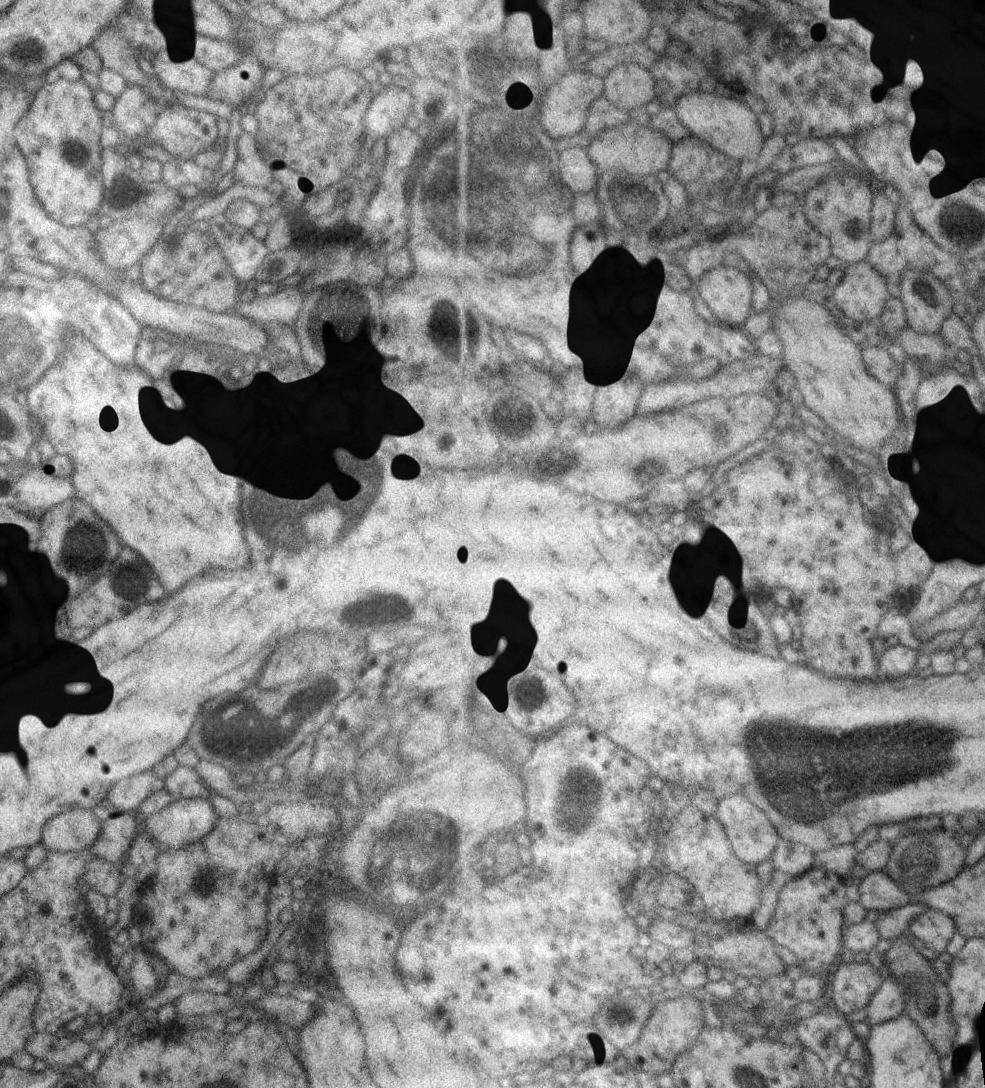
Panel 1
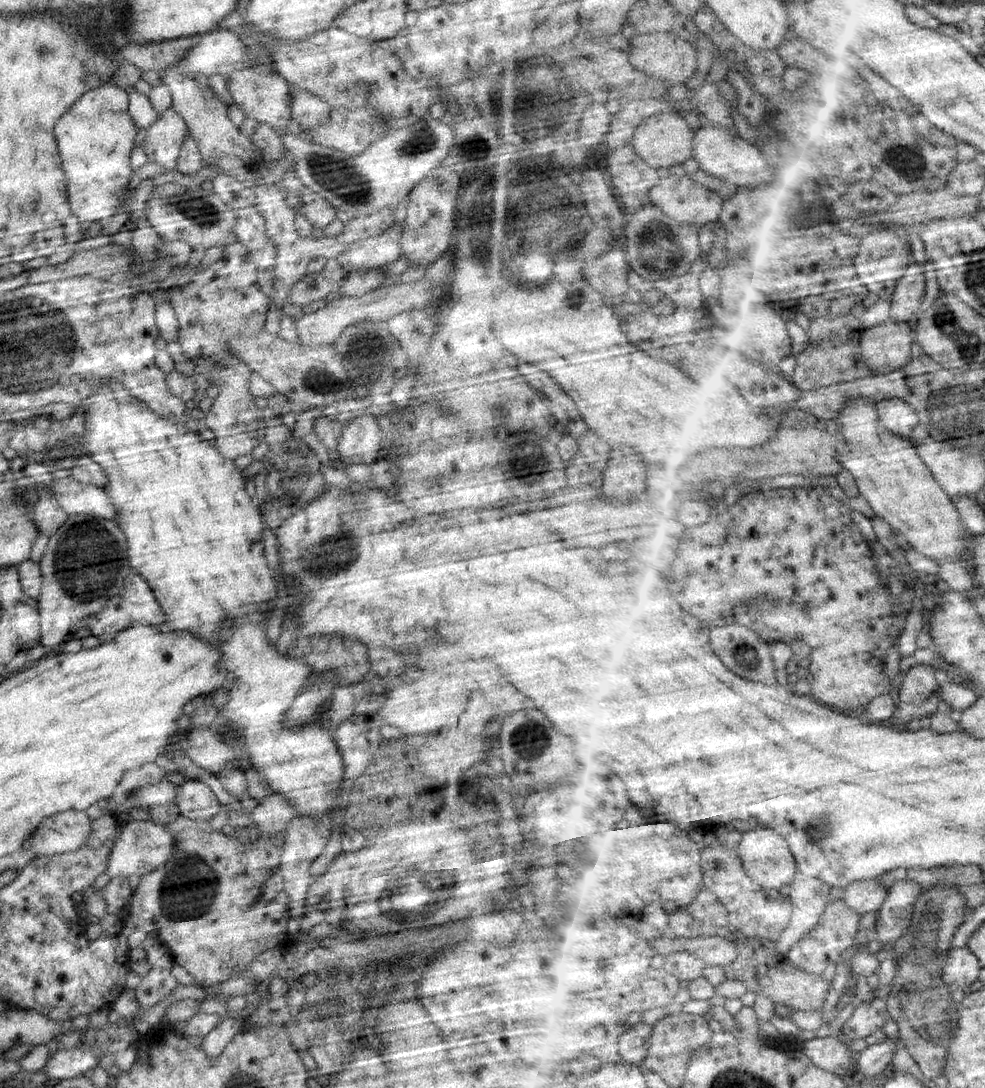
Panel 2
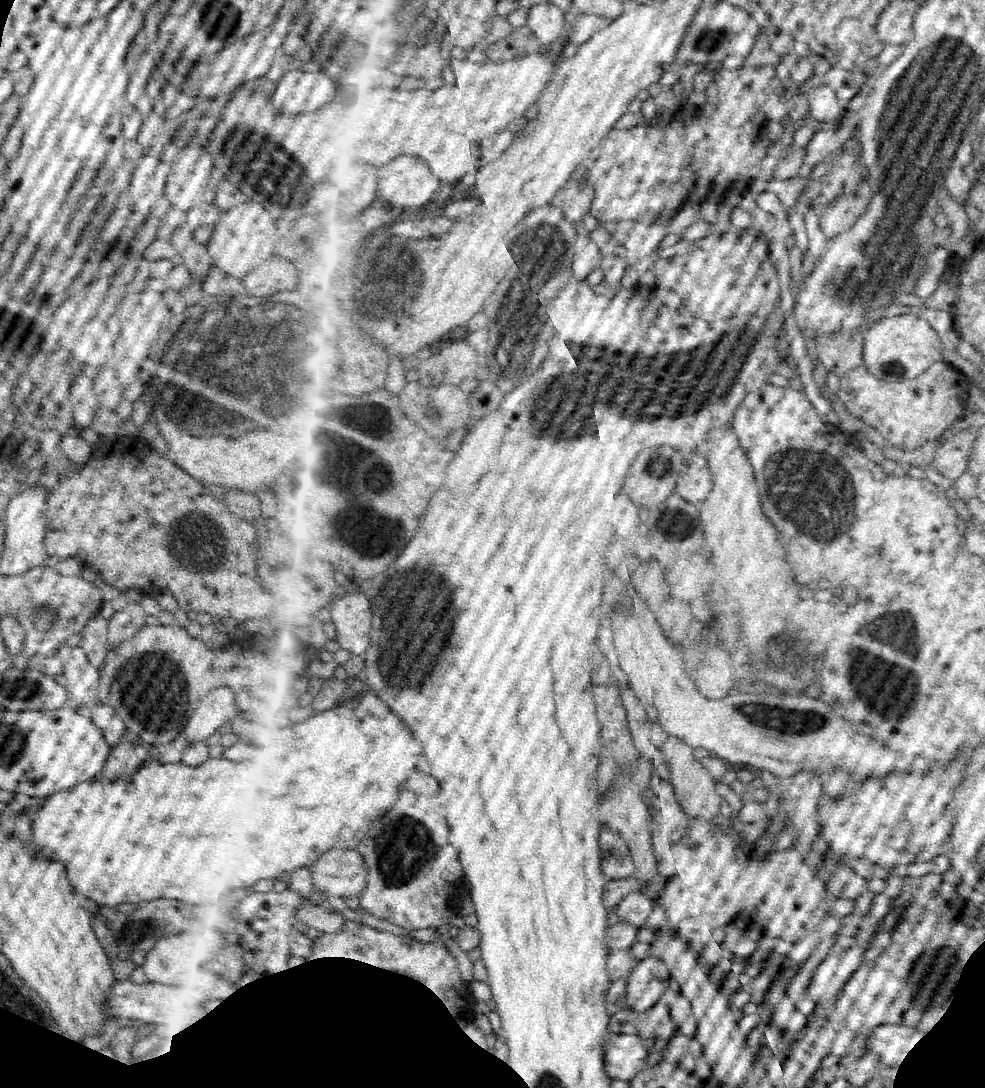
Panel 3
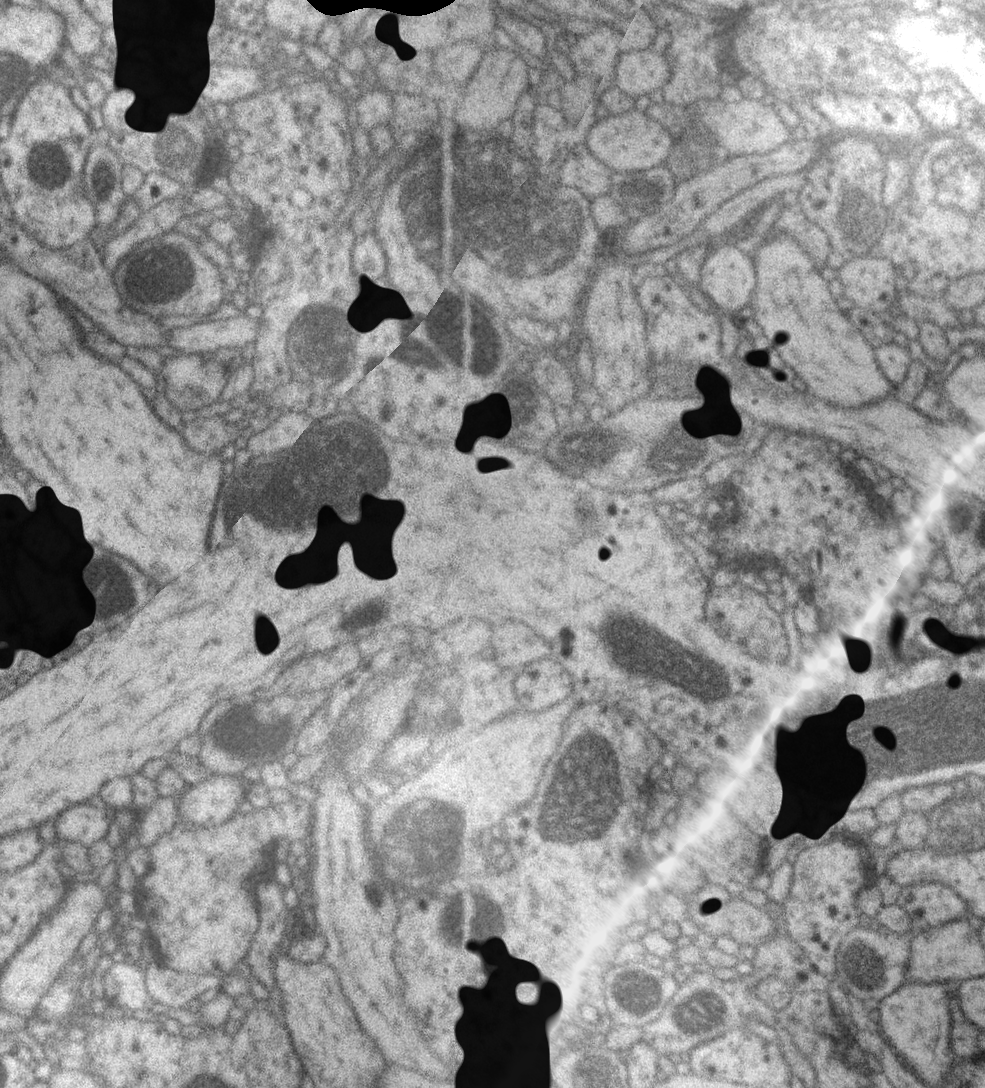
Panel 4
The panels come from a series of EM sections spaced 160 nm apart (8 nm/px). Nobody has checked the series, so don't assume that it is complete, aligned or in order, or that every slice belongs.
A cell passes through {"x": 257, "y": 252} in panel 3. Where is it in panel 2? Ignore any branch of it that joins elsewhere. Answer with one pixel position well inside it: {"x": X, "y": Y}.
{"x": 689, "y": 203}

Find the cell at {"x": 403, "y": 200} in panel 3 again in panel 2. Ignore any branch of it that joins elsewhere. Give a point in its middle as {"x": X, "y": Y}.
{"x": 763, "y": 336}

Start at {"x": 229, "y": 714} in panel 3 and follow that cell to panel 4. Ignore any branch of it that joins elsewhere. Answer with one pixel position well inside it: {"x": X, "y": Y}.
{"x": 236, "y": 333}

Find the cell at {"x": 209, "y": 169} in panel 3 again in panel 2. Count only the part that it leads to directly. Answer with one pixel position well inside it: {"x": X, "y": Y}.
{"x": 667, "y": 141}

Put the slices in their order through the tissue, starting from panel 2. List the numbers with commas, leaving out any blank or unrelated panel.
2, 1, 4, 3

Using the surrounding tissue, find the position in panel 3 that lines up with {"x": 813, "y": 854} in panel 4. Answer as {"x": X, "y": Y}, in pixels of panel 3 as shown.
{"x": 975, "y": 326}

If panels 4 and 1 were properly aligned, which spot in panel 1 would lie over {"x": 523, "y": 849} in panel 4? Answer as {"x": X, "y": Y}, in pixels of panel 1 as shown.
{"x": 518, "y": 854}

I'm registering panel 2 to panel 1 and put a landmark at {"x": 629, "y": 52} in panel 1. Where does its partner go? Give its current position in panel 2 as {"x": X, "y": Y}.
{"x": 675, "y": 101}

